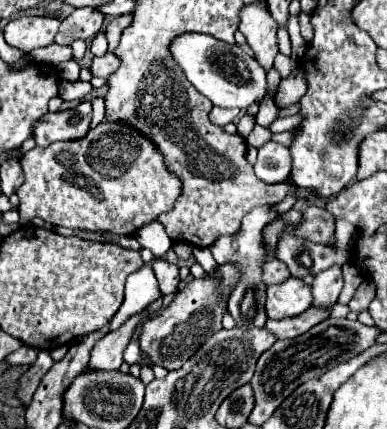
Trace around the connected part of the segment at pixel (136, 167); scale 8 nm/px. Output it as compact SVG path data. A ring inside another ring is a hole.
M100 122L82 140L54 142L46 148L36 146L24 154L22 168L26 180L16 190L20 198L18 212L22 220L32 220L38 216L52 226L132 236L140 226L172 210L176 198L180 196L180 180L176 180L174 174L166 170L156 146L152 148L152 142L136 134L136 130L130 126L120 126L120 122Z

